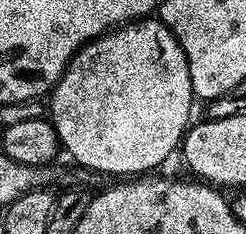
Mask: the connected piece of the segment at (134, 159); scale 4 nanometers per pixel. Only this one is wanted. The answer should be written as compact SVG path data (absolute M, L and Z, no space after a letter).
M159 19L131 21L87 42L69 60L48 101L47 113L62 150L69 152L83 168L93 173L110 173L113 179L129 179L160 170L157 168L172 153L176 154L184 141L195 104L187 55L183 55L183 47L179 47L175 35Z

